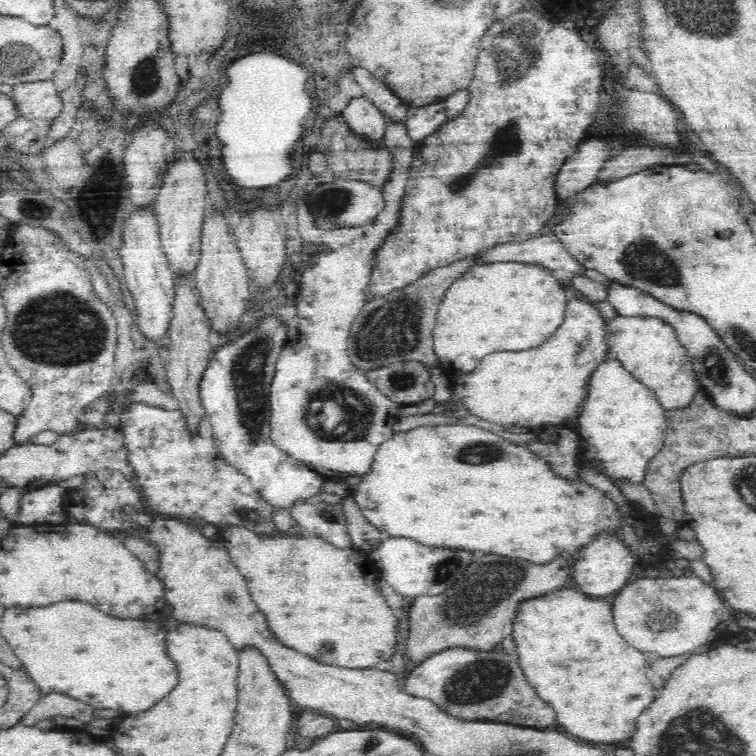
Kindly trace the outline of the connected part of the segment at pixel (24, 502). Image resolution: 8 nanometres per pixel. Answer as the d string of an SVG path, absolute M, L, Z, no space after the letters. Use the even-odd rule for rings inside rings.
M50 484L45 487L27 490L19 504L19 522L22 525L33 523L60 524L71 511L65 509L64 498L69 492L58 485Z

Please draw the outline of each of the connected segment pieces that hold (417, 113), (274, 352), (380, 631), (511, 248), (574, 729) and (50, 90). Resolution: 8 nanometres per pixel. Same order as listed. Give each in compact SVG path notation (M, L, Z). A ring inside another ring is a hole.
M442 102L419 108L410 107L408 121L405 126L409 138L414 143L418 143L424 140L426 136L434 134L434 132L448 120L447 109Z
M266 320L254 328L246 332L246 336L242 334L238 342L224 344L214 351L210 366L202 376L201 403L210 419L211 437L226 464L246 475L270 506L290 512L294 504L317 500L325 479L304 463L291 460L271 439L268 392L274 364L284 346L286 328L276 320Z
M227 525L219 529L217 537L220 542L228 549L231 561L237 566L240 574L246 578L248 590L252 594L253 602L256 602L258 610L265 616L267 627L274 637L278 639L281 644L287 648L294 649L296 652L301 652L309 656L312 660L320 664L328 664L330 666L340 668L350 668L360 671L361 669L375 667L376 664L384 662L384 660L391 660L396 650L396 624L398 619L398 612L386 604L386 599L380 592L377 585L378 573L371 572L367 567L367 557L359 555L354 548L334 548L329 542L319 539L317 536L306 535L295 536L289 533L282 533L281 535L268 538L267 536L258 536L251 530L244 527Z
M553 232L528 241L498 244L482 251L480 264L496 261L537 264L546 270L566 270L575 275L583 269Z
M564 587L540 598L522 602L512 636L516 640L520 666L524 668L530 686L544 702L556 710L556 718L562 722L560 726L564 726L568 734L596 744L618 744L616 740L627 743L635 730L630 724L636 724L638 714L646 710L655 699L654 688L646 684L649 680L646 678L646 658L636 648L632 650L618 636L612 624L612 610L612 604L608 604L604 598L589 597Z
M53 79L14 85L10 96L18 117L24 119L54 120L62 112L62 101L56 92Z

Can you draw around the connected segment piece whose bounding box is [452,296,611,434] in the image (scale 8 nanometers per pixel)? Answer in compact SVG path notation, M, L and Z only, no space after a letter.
M581 296L570 298L566 301L565 317L560 328L540 344L540 348L532 348L528 352L496 352L486 356L472 372L453 380L452 396L464 403L470 415L500 424L504 430L514 434L543 432L544 424L566 422L574 416L586 396L586 390L582 388L588 384L590 372L594 372L596 366L611 355L605 337L605 321L595 304Z

